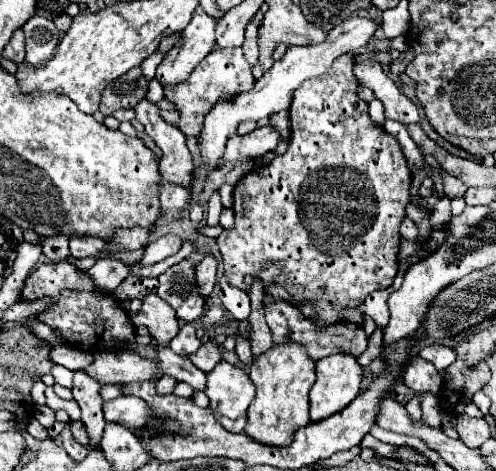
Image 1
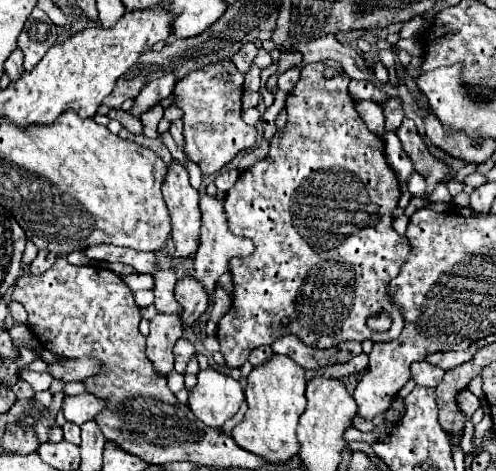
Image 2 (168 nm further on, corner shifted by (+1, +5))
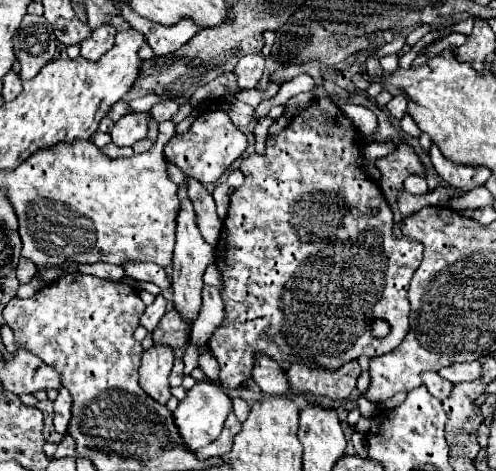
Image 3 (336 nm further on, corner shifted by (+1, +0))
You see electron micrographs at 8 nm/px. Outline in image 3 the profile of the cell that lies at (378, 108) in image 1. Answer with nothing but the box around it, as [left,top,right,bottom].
[340,104,378,136]

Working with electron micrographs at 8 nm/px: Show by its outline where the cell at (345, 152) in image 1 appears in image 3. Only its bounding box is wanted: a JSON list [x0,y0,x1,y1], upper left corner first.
[208,98,422,388]

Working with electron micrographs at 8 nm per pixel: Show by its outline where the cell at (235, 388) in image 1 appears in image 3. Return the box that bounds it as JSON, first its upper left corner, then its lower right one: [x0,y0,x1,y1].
[174,380,232,452]

